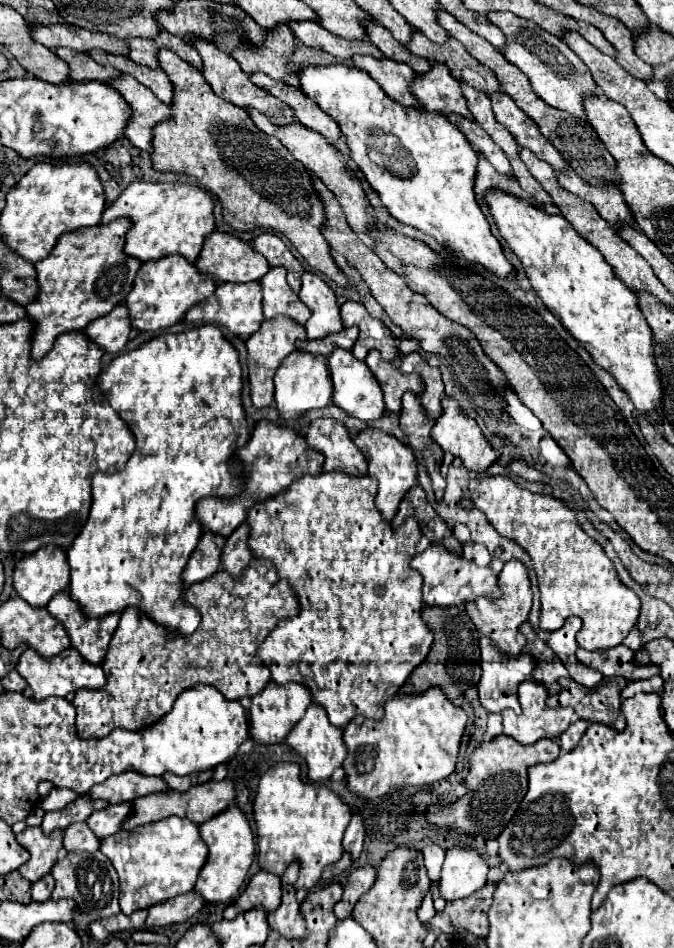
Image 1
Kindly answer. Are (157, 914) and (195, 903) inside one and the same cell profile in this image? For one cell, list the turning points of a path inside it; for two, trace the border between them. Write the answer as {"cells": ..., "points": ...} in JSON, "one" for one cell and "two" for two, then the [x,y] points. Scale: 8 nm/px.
{"cells":"one","points":[[190,910]]}

